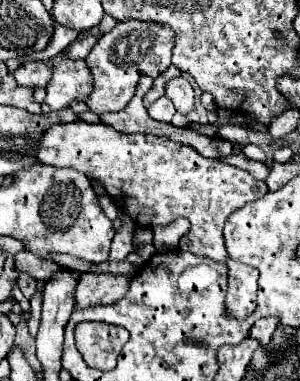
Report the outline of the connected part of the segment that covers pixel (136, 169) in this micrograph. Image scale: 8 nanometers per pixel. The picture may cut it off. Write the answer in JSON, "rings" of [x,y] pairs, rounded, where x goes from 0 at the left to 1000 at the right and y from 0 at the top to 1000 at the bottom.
{"rings":[[[267,315],[167,331],[160,341],[147,341],[147,362],[120,388],[120,409],[147,430],[173,430],[193,441],[253,441],[287,462],[333,472],[360,493],[360,509],[387,530],[387,541],[413,551],[447,577],[447,588],[493,598],[520,588],[540,593],[567,588],[600,567],[627,572],[633,604],[600,625],[593,635],[600,656],[627,656],[653,672],[687,672],[727,688],[753,682],[753,651],[740,619],[753,572],[813,535],[867,525],[893,504],[887,478],[853,472],[820,446],[800,446],[767,430],[740,430],[713,415],[680,415],[620,378],[593,378],[573,373],[567,362],[507,357],[507,352],[407,352],[347,325],[293,325]]]}

